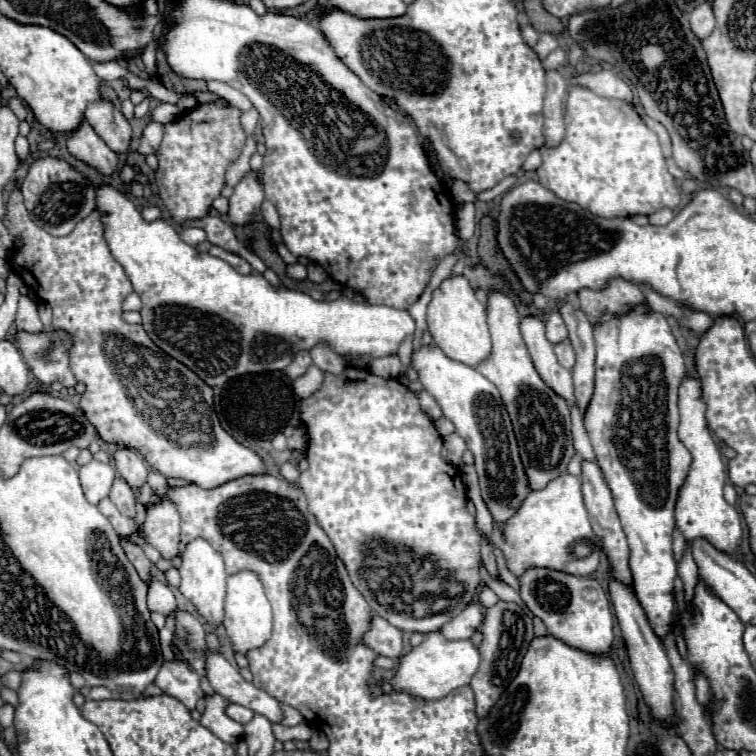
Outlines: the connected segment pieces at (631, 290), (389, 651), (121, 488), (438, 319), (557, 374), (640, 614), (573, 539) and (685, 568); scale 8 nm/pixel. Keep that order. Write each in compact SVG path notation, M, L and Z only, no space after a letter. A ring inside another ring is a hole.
M610 280L608 288L602 288L600 292L592 290L580 290L580 308L584 314L588 314L590 320L598 320L604 314L624 314L632 310L638 304L646 304L646 298L642 290L626 280Z
M378 614L372 616L370 630L364 634L362 642L368 648L372 648L376 654L388 656L392 660L398 660L402 656L402 648L404 648L402 632L396 626L392 626L388 620L380 618Z
M116 478L114 484L112 484L112 490L110 490L110 500L118 506L118 510L128 516L128 518L134 518L136 516L136 498L130 490L130 486L126 484L126 480L122 478Z
M446 276L442 280L442 284L434 290L432 300L428 304L426 320L434 344L440 346L442 352L452 360L460 360L468 366L476 366L480 360L488 358L492 344L486 324L486 312L484 306L478 302L470 282L464 276Z
M526 316L520 322L520 332L522 332L528 354L534 362L534 368L540 374L540 378L560 398L564 398L570 406L574 406L576 396L574 396L572 374L570 374L570 370L566 370L558 364L558 360L554 356L554 346L546 340L546 334L544 334L544 322L538 316Z
M612 580L610 582L610 598L612 598L614 610L616 610L616 618L620 622L620 628L622 628L622 636L626 640L634 678L640 686L640 692L642 692L646 704L650 706L650 712L656 712L656 716L668 716L668 720L672 720L672 724L674 724L674 712L672 712L674 672L668 664L668 658L666 658L666 652L664 652L660 638L654 634L640 602L636 600L636 594L628 586L624 586L618 580Z
M570 474L558 476L544 490L530 492L504 526L494 524L491 538L506 558L508 570L516 576L528 568L552 568L574 576L588 576L598 568L602 550L586 516L580 478Z
M686 548L684 558L678 562L678 576L684 582L684 596L692 596L692 584L696 584L696 580L698 580L698 568L696 568L696 562L692 560L692 554L688 548Z

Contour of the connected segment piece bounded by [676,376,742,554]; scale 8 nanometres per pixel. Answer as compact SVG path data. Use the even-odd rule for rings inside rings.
M688 376L680 386L678 406L680 406L678 436L684 442L684 446L692 452L694 460L692 460L692 468L688 472L688 480L684 482L684 488L680 490L680 496L676 502L676 526L682 530L686 540L708 538L722 552L734 554L738 550L738 544L742 538L740 514L738 514L736 506L728 504L722 496L722 488L728 480L728 474L726 474L726 466L722 462L720 450L708 432L706 404L702 400L700 382L694 380L692 376Z

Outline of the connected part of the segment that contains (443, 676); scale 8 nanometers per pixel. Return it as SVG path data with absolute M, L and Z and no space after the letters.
M432 632L424 638L420 646L414 646L398 660L398 670L392 680L384 680L378 686L382 686L384 694L408 692L424 700L438 700L444 698L448 692L466 686L478 666L480 652L470 640L446 640L444 636L440 636L440 632Z

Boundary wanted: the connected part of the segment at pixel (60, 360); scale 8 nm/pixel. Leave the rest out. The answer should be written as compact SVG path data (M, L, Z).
M18 332L18 342L28 368L42 384L52 384L56 380L66 388L78 384L68 368L68 350L72 346L72 338L66 332Z

